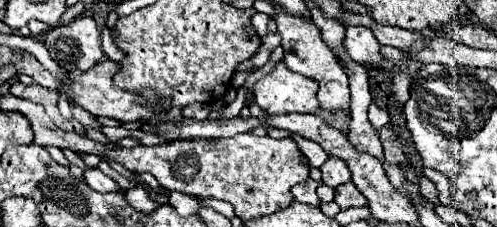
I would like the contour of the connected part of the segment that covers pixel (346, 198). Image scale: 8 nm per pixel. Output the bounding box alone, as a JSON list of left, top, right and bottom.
[334,181,368,209]

